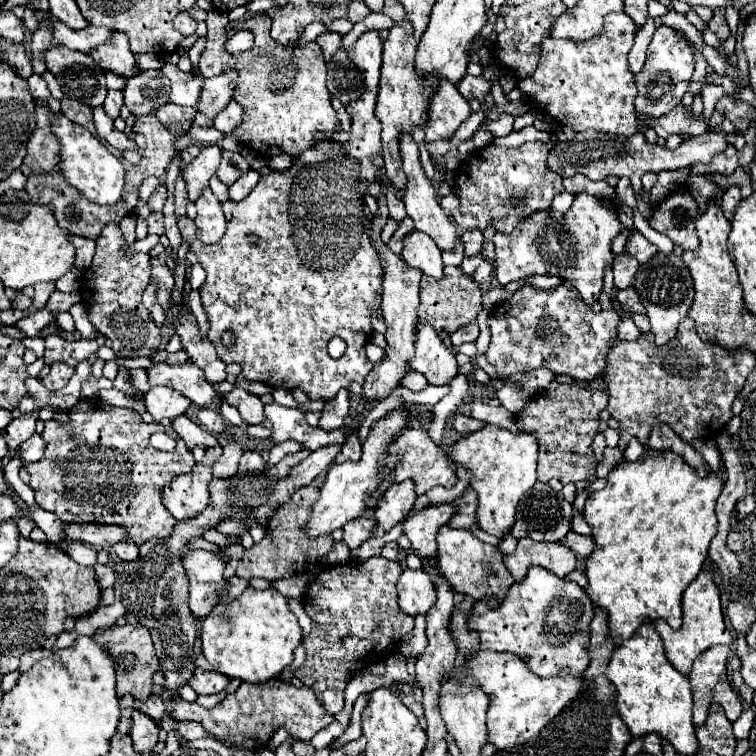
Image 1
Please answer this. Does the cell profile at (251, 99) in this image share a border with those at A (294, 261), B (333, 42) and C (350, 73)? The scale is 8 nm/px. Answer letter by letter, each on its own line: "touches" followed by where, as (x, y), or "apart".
A: touches (307, 150)
B: touches (321, 52)
C: touches (326, 80)

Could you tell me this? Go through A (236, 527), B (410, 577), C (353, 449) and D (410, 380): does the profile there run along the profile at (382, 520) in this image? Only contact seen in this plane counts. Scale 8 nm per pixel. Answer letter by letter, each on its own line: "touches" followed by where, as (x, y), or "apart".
A: apart
B: apart
C: apart
D: apart

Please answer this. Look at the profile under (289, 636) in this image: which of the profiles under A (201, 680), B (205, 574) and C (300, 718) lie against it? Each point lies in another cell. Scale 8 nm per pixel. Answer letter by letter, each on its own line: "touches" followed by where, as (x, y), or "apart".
A: touches (222, 673)
B: touches (208, 613)
C: touches (261, 682)

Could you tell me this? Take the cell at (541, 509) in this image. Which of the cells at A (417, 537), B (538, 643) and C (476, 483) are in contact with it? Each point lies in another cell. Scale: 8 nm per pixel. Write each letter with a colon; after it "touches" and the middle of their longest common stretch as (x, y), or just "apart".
A: apart
B: apart
C: touches (518, 503)

